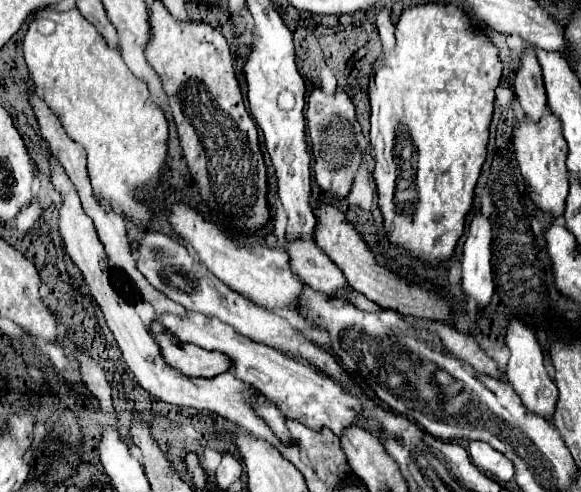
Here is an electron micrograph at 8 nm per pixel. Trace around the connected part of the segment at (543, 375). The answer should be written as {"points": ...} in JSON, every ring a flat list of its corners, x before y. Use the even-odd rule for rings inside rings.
{"points":[[509,320,507,322,507,334,505,334,507,346,511,350,511,360,507,366,507,376,517,394,521,396,527,410,537,412,539,416,553,416,553,408,557,402,557,386,551,380,547,368,543,366,543,352,541,346,533,334,533,330,523,324,521,320]]}

